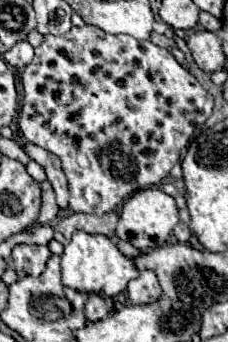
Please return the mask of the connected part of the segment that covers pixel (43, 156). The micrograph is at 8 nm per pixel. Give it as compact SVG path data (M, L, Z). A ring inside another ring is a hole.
M26 143L24 149L26 149L26 153L28 153L38 165L44 167L44 171L46 171L52 187L54 187L58 207L60 207L60 209L68 209L70 191L68 191L68 179L66 179L66 175L64 175L64 171L62 171L60 159L58 159L54 153L50 153L50 151L46 151L46 149L38 147L38 145L32 145L32 143Z

